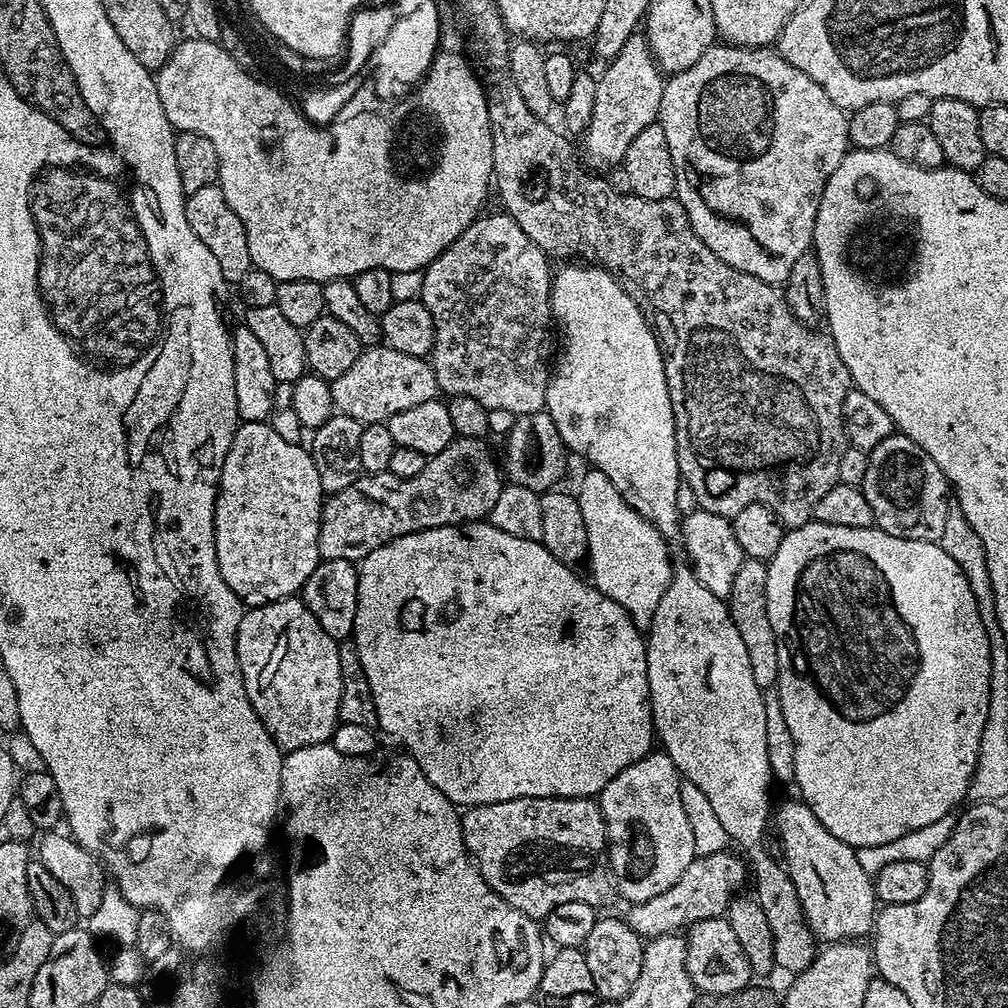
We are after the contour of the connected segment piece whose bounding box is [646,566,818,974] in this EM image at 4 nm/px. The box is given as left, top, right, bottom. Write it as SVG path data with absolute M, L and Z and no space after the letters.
M684 566L684 569L677 571L673 575L666 586L665 593L662 594L658 608L654 610L651 623L646 628L646 662L648 663L648 696L652 699L652 727L655 735L662 743L663 751L674 762L676 771L680 773L685 781L688 780L708 799L708 808L712 811L714 819L720 823L720 828L733 840L736 844L748 848L747 863L750 865L750 884L756 887L754 898L762 906L762 910L766 914L766 918L770 922L770 934L774 938L774 958L776 959L776 968L792 972L791 974L799 974L805 972L810 966L812 959L816 957L818 951L818 941L812 935L810 926L804 917L804 911L800 905L798 898L798 890L794 890L794 882L788 877L787 867L779 859L776 860L764 848L759 848L759 844L764 840L764 831L770 828L770 813L773 811L772 804L772 784L774 785L774 777L770 770L770 754L766 754L766 706L764 705L764 692L758 686L758 682L754 682L754 674L750 671L750 654L746 654L746 645L742 643L742 634L738 634L738 626L734 626L732 621L732 613L725 601L718 599L714 594L710 594L710 590L706 590L706 586L702 586L702 582L698 582L698 578L692 572L691 567Z

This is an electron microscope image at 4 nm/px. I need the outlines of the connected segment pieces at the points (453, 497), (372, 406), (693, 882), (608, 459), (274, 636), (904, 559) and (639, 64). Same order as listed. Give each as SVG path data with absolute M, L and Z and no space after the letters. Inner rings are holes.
M457 436L438 454L427 457L422 466L422 474L414 474L414 478L398 478L394 473L374 472L361 475L346 490L331 493L324 501L324 509L320 512L320 533L318 534L318 550L321 560L342 558L359 562L366 558L378 546L390 542L399 536L414 534L422 530L430 530L438 526L454 526L480 522L487 517L488 511L498 502L498 494L506 483L502 475L501 465L492 457L484 440L475 440L465 436Z
M368 346L361 351L358 362L342 374L342 378L331 381L333 405L343 415L354 418L358 423L382 424L410 406L437 399L438 389L434 370L425 357L402 354L387 346Z
M708 852L697 855L686 866L682 878L662 894L654 894L641 904L631 905L626 919L631 928L642 938L655 938L687 930L693 924L709 920L715 916L723 917L728 910L728 903L733 894L739 893L746 884L746 864L732 852Z
M568 262L560 269L555 269L552 278L552 319L555 327L564 335L564 353L560 356L560 361L555 361L554 371L548 378L548 389L546 390L546 402L544 403L546 411L550 418L554 418L554 426L562 438L565 448L569 453L585 456L589 460L591 467L606 474L610 482L621 494L633 510L648 520L657 528L668 542L679 541L680 525L682 523L682 511L678 504L678 486L682 482L680 467L678 466L678 446L676 445L676 423L674 422L674 410L670 402L670 394L666 386L666 370L662 362L660 347L656 341L656 336L652 333L652 325L648 323L647 318L642 314L642 310L626 294L626 290L605 268L593 266L588 262Z
M287 596L269 604L257 604L244 613L236 635L236 657L246 686L246 694L266 726L266 730L280 747L281 753L302 750L306 746L327 744L331 741L340 718L342 698L342 666L340 644L318 626L318 618L310 614L303 599Z
M809 520L801 528L785 531L778 550L767 561L768 573L766 574L766 614L770 618L770 626L776 635L778 646L778 678L774 688L780 694L782 702L782 718L786 718L786 726L790 730L790 738L794 738L794 774L796 775L795 787L800 787L799 799L814 810L818 822L834 834L842 842L846 842L851 848L863 850L863 848L880 848L883 844L892 844L903 841L906 834L914 830L922 830L922 826L930 826L930 822L938 822L943 816L949 815L955 804L960 803L969 795L972 776L976 772L976 763L979 760L979 743L982 742L983 727L986 726L987 711L990 707L990 645L987 642L985 627L978 614L978 602L967 581L966 574L959 568L950 554L940 548L939 543L930 540L907 540L906 538L894 538L894 534L886 534L881 528L859 528L858 526L830 526L826 522Z
M643 35L631 36L615 58L607 61L604 73L599 73L594 94L594 114L590 126L582 134L582 160L589 169L604 170L623 161L630 142L642 134L646 126L657 123L662 102L665 77L656 64Z

